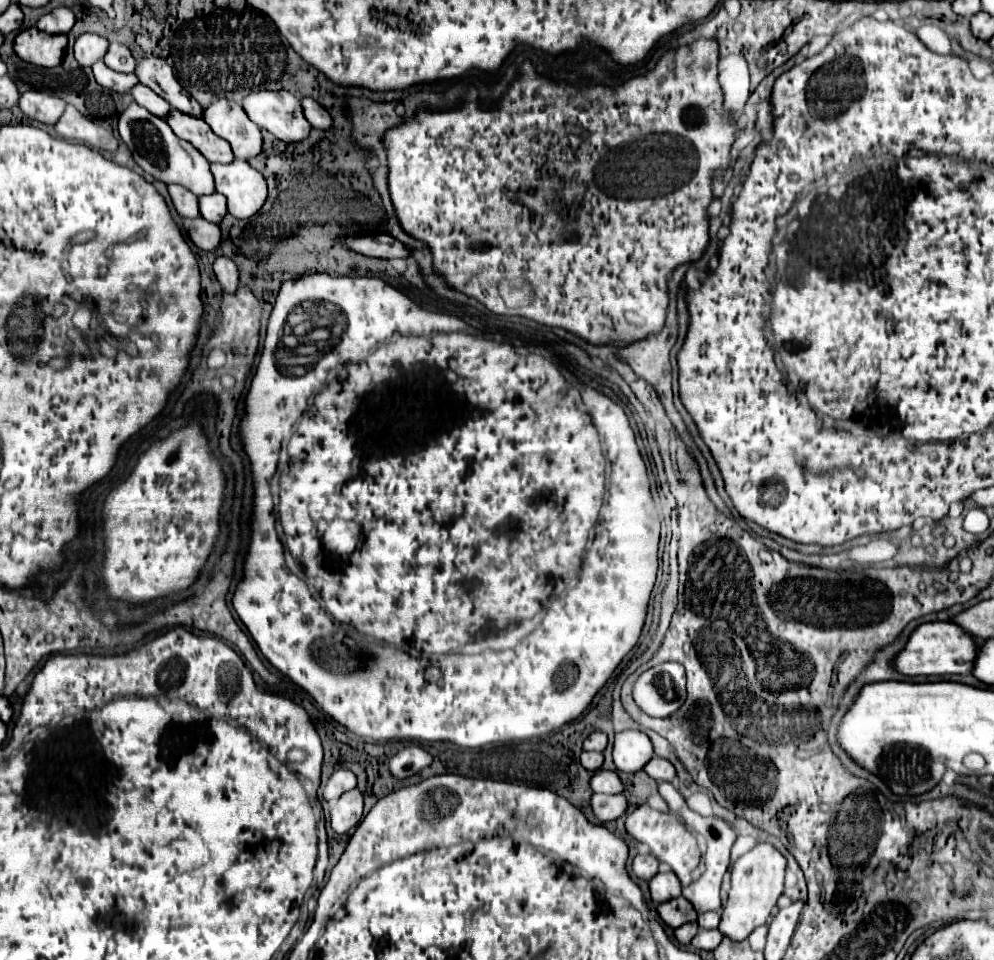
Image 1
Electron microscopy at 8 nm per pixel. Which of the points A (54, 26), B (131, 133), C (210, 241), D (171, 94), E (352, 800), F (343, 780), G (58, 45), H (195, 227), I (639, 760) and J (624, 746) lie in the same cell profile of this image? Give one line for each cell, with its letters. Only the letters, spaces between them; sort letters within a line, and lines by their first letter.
A
B
C H
D
E
F
G
I J

